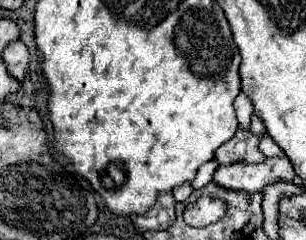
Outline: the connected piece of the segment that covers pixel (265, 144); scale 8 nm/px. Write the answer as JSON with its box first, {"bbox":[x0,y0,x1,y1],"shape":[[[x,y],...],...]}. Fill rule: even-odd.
{"bbox":[259,134,283,156],"shape":[[[265,134],[259,142],[259,150],[265,154],[265,156],[281,156],[283,150],[273,142],[273,138],[269,134]]]}

